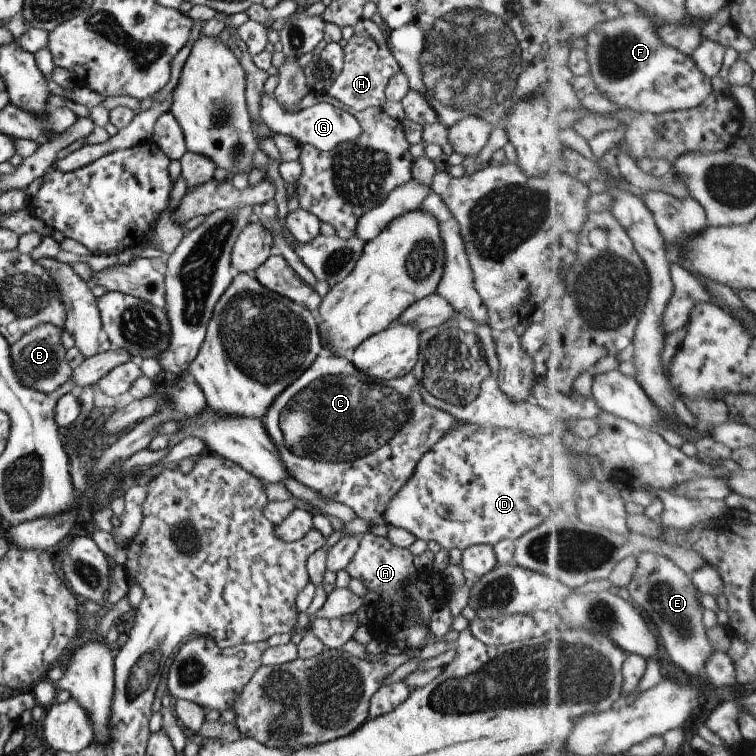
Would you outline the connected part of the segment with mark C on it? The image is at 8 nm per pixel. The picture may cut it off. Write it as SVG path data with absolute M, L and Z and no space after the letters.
M325 352L319 355L310 368L276 398L262 420L270 439L278 448L281 461L286 466L286 471L290 477L308 488L314 489L322 496L352 508L358 517L367 521L376 521L385 514L390 500L393 500L394 496L397 496L397 493L410 481L422 456L425 456L426 452L434 448L448 432L461 424L461 421L458 421L452 414L438 410L438 408L432 408L422 400L420 385L418 385L418 380L413 373L406 373L405 376L382 382L370 380L364 372L353 367L347 356L338 357Z

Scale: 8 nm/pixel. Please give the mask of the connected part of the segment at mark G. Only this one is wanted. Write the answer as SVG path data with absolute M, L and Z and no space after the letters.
M263 93L260 100L259 116L261 122L265 123L270 131L290 136L300 144L307 143L320 151L330 151L342 142L354 141L362 133L360 124L351 111L345 108L340 109L329 103L319 103L296 113L282 112L276 98Z

